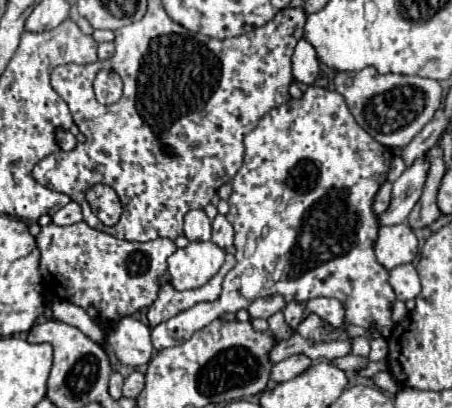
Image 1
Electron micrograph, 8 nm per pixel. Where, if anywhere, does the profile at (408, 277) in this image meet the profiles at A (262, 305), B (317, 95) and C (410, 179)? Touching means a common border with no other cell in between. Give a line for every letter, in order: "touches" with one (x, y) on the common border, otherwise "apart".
A: apart
B: touches (390, 285)
C: apart

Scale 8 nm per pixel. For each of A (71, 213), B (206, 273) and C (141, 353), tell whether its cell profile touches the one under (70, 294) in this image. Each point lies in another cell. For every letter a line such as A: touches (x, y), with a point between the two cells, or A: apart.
A: touches (66, 225)
B: touches (167, 263)
C: touches (117, 320)

